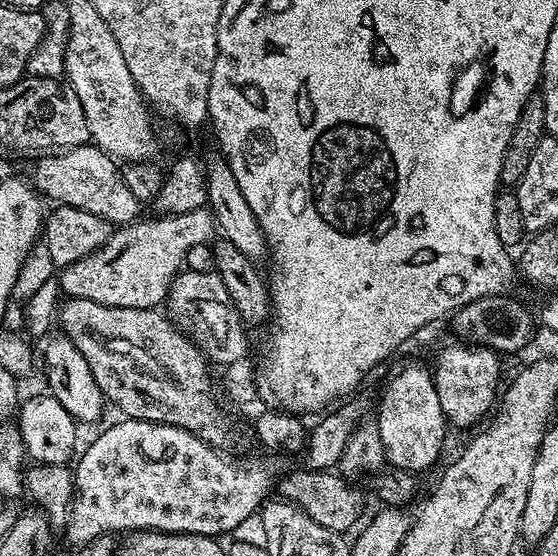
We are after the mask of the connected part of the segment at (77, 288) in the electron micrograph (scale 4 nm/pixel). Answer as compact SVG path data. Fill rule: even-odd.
M206 207L198 208L176 216L160 215L159 220L140 219L134 224L119 226L93 254L73 262L58 273L57 279L62 295L67 298L89 298L89 302L101 302L101 306L114 308L153 308L158 309L166 301L171 291L171 283L186 265L189 250L198 244L211 244L217 236L215 215Z

